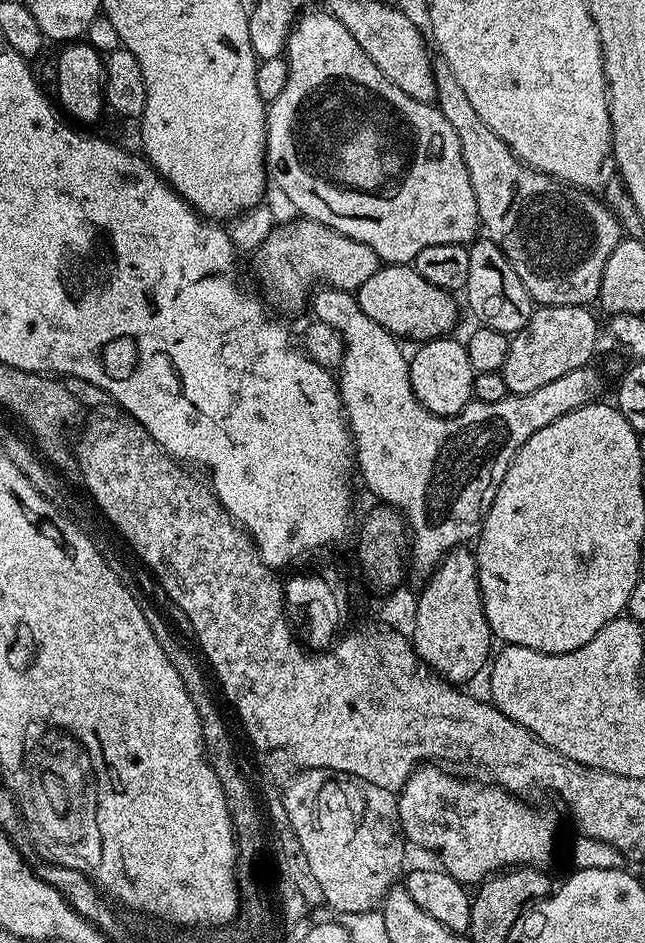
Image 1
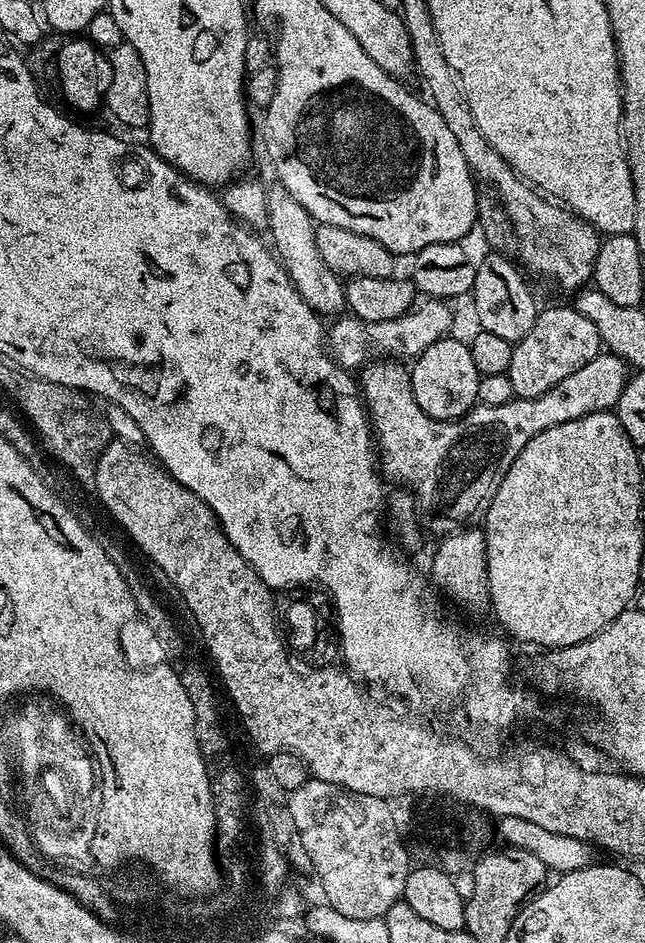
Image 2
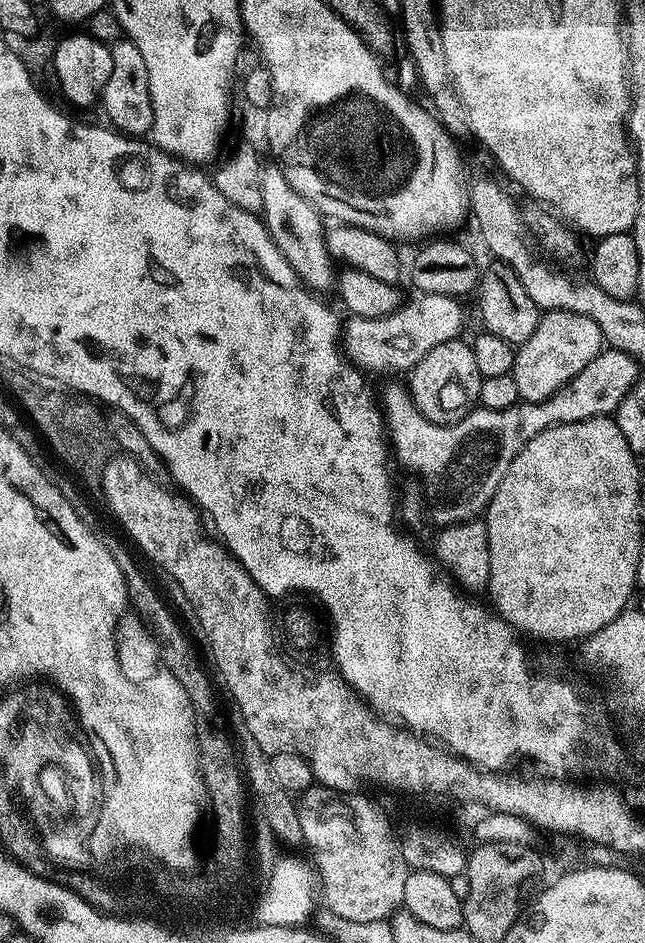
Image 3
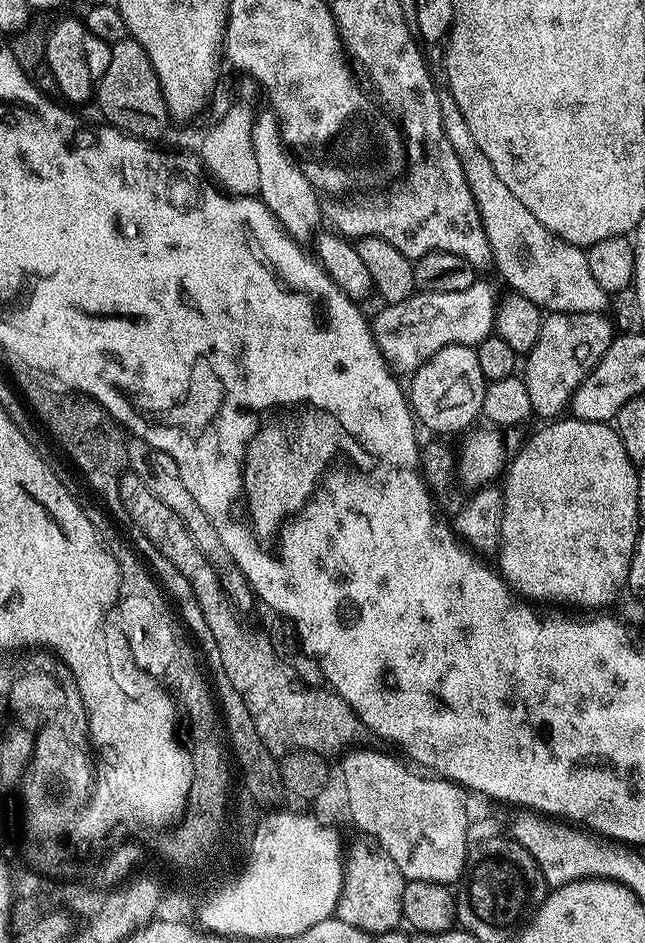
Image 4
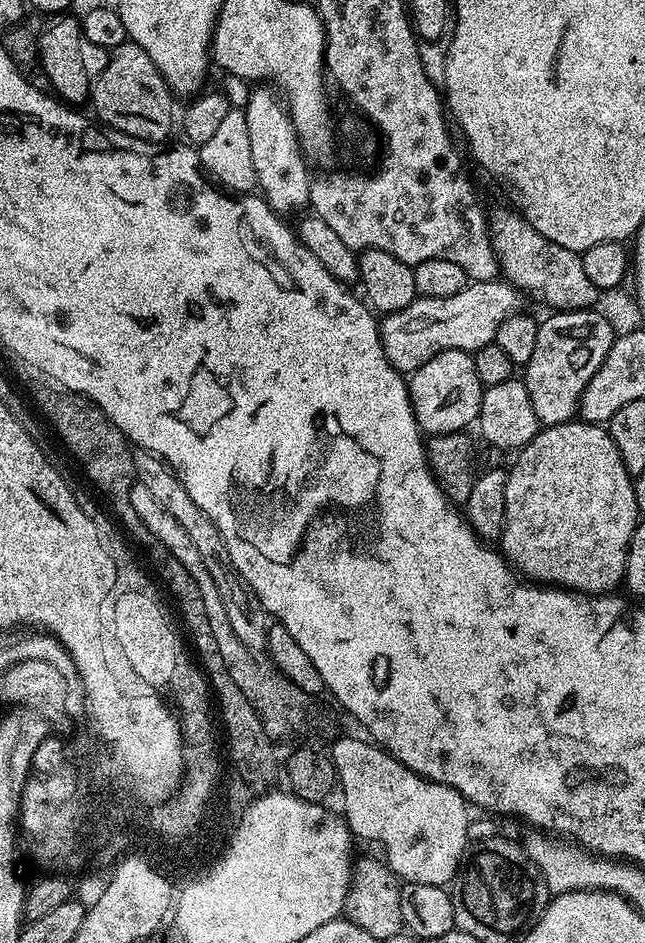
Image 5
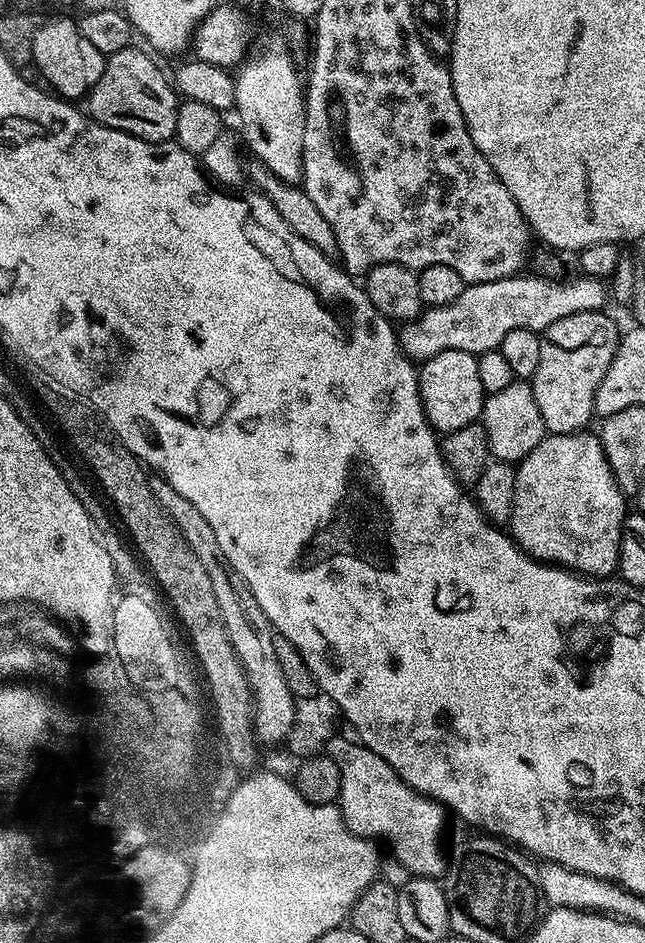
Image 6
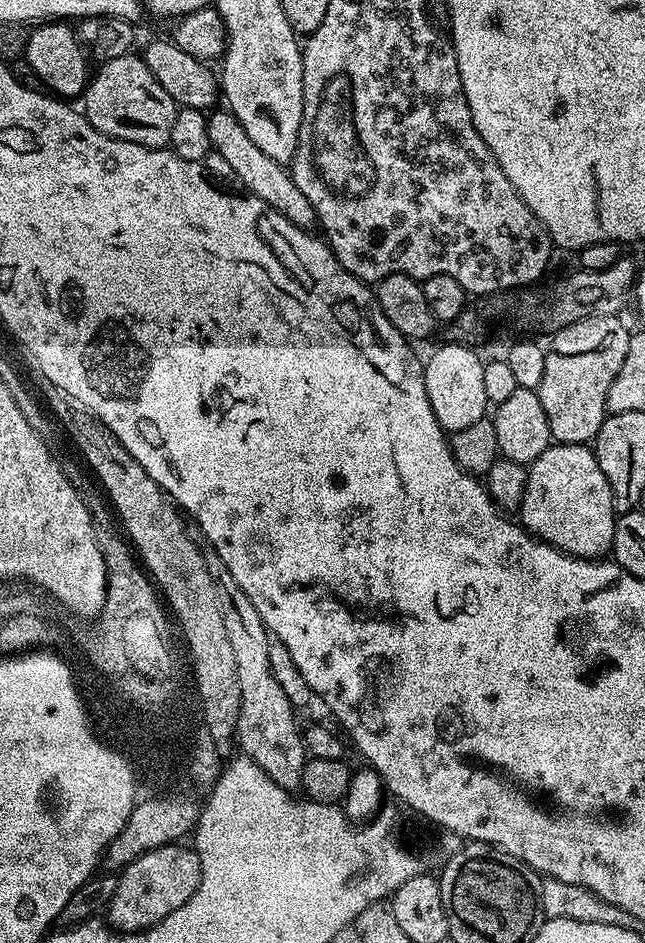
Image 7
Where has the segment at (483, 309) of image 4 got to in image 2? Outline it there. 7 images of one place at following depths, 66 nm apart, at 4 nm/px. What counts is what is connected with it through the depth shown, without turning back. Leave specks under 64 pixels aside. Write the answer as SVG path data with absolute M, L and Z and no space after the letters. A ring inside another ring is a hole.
M424 298L413 303L412 307L398 318L365 324L357 316L341 315L333 319L326 336L326 347L333 360L341 368L359 369L369 363L373 356L378 358L395 358L400 362L415 361L417 356L434 342L445 339L452 328L452 312L447 303L435 298ZM341 319L341 320L340 320ZM333 323L333 324L332 324Z

